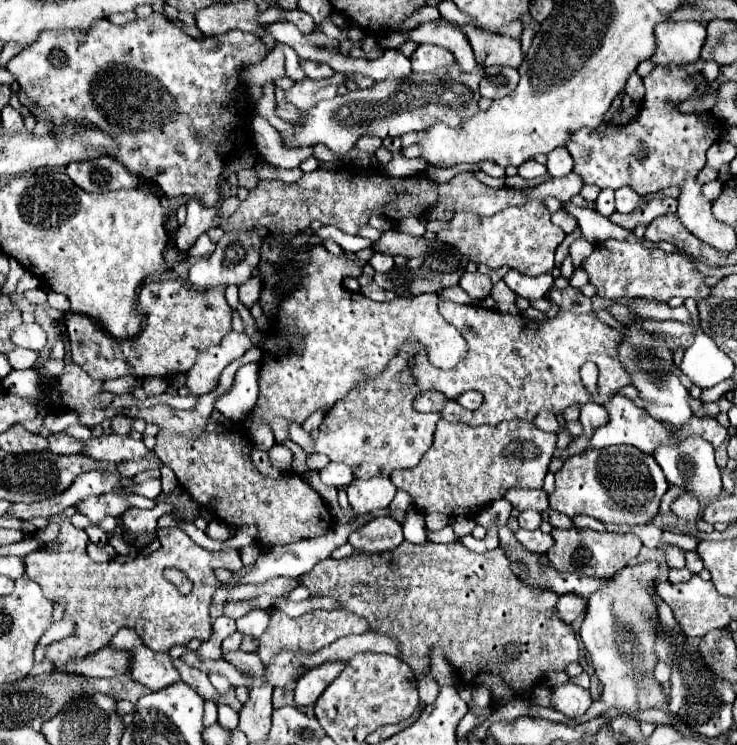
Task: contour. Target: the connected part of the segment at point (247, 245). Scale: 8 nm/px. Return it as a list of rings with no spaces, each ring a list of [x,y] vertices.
[[[255,230],[247,232],[227,232],[223,238],[217,242],[217,248],[213,254],[199,258],[191,270],[189,270],[189,280],[197,288],[215,288],[215,286],[241,286],[247,282],[253,274],[253,270],[259,264],[259,246],[261,246],[261,236]]]

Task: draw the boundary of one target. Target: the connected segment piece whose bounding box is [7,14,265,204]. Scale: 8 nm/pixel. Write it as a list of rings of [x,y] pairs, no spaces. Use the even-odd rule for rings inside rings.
[[[151,14],[149,18],[137,18],[135,22],[129,22],[125,26],[115,26],[111,24],[107,18],[95,20],[85,32],[83,30],[59,30],[59,32],[41,32],[39,38],[25,48],[21,54],[17,54],[15,58],[9,60],[7,70],[17,78],[19,86],[27,92],[27,96],[31,98],[31,102],[35,102],[41,110],[47,112],[47,116],[51,118],[53,126],[55,124],[93,124],[95,128],[103,128],[103,132],[107,132],[111,138],[115,138],[119,142],[119,148],[115,150],[115,160],[119,160],[125,168],[131,168],[137,176],[159,184],[161,190],[167,196],[197,196],[203,204],[217,204],[221,194],[219,194],[219,176],[223,172],[223,158],[217,152],[217,144],[221,140],[227,140],[229,144],[235,144],[235,140],[243,140],[249,134],[249,112],[239,106],[231,94],[233,90],[239,90],[239,74],[245,66],[257,64],[265,58],[265,46],[261,44],[261,38],[257,36],[247,36],[243,32],[227,32],[227,34],[219,34],[215,38],[203,38],[203,40],[195,40],[189,34],[185,34],[179,26],[175,26],[173,22],[169,22],[165,16],[161,14]]]

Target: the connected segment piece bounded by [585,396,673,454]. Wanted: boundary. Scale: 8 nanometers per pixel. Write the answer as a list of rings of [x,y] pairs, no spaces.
[[[613,396],[611,400],[603,402],[601,404],[607,414],[609,414],[609,422],[605,426],[599,426],[593,436],[587,440],[587,446],[585,450],[599,450],[599,448],[605,448],[605,446],[613,446],[613,444],[629,444],[629,446],[635,446],[639,448],[641,452],[647,452],[651,454],[659,444],[663,442],[671,442],[673,440],[673,432],[667,424],[659,424],[657,420],[649,418],[647,412],[643,412],[643,408],[637,408],[629,398],[625,396]]]

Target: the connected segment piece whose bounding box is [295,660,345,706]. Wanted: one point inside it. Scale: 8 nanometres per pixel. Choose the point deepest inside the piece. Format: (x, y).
(312, 684)

